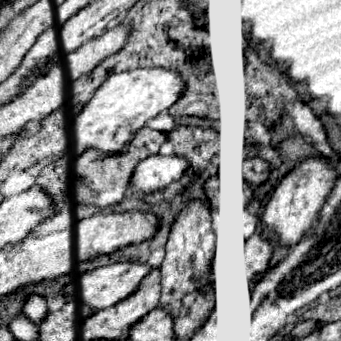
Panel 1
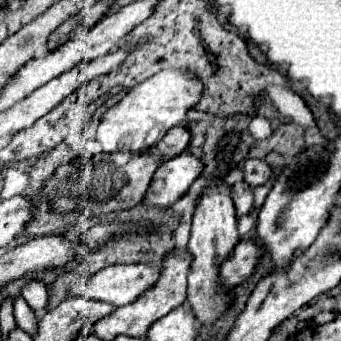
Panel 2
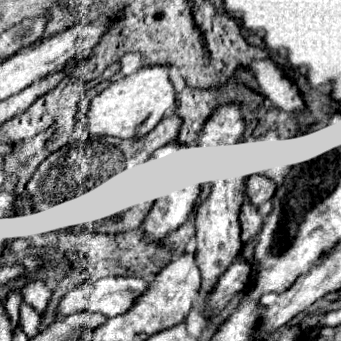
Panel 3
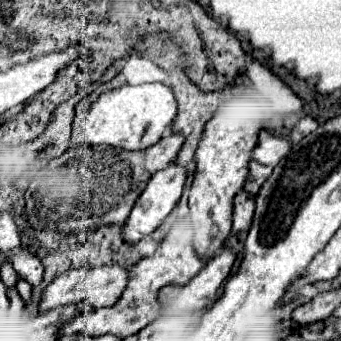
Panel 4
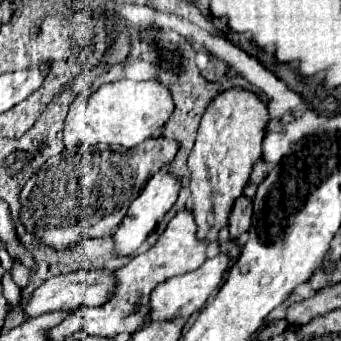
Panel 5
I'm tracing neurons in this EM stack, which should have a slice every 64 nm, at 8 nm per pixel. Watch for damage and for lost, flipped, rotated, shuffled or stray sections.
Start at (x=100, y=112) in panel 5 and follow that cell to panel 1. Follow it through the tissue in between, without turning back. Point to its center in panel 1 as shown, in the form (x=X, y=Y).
(x=128, y=98)

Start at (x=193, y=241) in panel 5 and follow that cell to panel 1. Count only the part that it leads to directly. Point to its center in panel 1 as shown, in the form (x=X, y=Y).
(x=112, y=323)

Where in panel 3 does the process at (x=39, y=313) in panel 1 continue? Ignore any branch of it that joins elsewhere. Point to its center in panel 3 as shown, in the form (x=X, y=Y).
(x=36, y=293)

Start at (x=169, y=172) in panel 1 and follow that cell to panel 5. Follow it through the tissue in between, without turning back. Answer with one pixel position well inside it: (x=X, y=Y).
(x=160, y=194)

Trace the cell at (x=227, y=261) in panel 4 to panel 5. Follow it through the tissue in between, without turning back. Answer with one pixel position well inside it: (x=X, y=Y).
(x=186, y=294)

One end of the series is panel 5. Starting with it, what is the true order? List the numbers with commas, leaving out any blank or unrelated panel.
5, 4, 3, 2, 1

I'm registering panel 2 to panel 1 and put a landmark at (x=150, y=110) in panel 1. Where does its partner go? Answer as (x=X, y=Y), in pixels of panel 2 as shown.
(x=183, y=108)

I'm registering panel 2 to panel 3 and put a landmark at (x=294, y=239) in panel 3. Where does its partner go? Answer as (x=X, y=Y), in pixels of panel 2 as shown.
(x=289, y=225)

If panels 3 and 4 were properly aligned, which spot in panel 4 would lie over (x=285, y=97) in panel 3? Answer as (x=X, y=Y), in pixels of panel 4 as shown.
(x=289, y=108)

